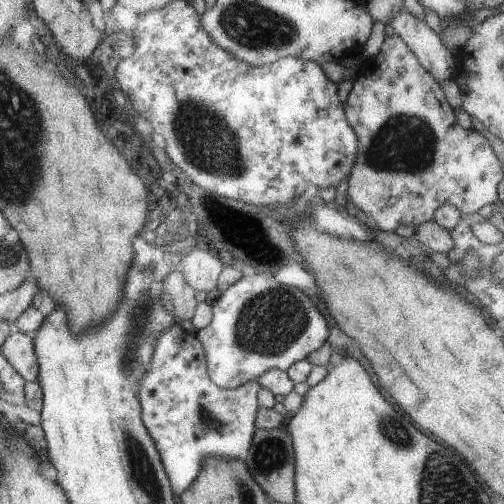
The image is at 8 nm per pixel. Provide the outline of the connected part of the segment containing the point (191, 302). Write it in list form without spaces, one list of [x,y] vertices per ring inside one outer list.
[[[181,271],[171,272],[165,280],[166,297],[171,299],[174,314],[179,320],[192,321],[198,307],[197,290],[187,284]]]

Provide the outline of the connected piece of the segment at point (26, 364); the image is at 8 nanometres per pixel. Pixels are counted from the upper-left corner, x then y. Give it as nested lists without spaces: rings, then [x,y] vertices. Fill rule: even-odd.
[[[15,331],[1,347],[7,360],[13,364],[17,372],[21,373],[26,382],[39,381],[40,368],[35,344],[36,336],[37,331],[29,332],[29,334]]]

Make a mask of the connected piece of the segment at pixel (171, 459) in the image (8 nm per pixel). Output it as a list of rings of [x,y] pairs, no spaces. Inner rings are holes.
[[[170,326],[159,336],[154,359],[147,364],[147,372],[139,384],[139,398],[143,406],[143,422],[158,446],[163,464],[174,487],[174,493],[181,496],[197,480],[207,462],[207,458],[241,458],[244,459],[256,433],[256,420],[259,406],[259,381],[247,382],[236,389],[224,389],[217,386],[210,376],[206,346],[198,335],[183,326]]]

